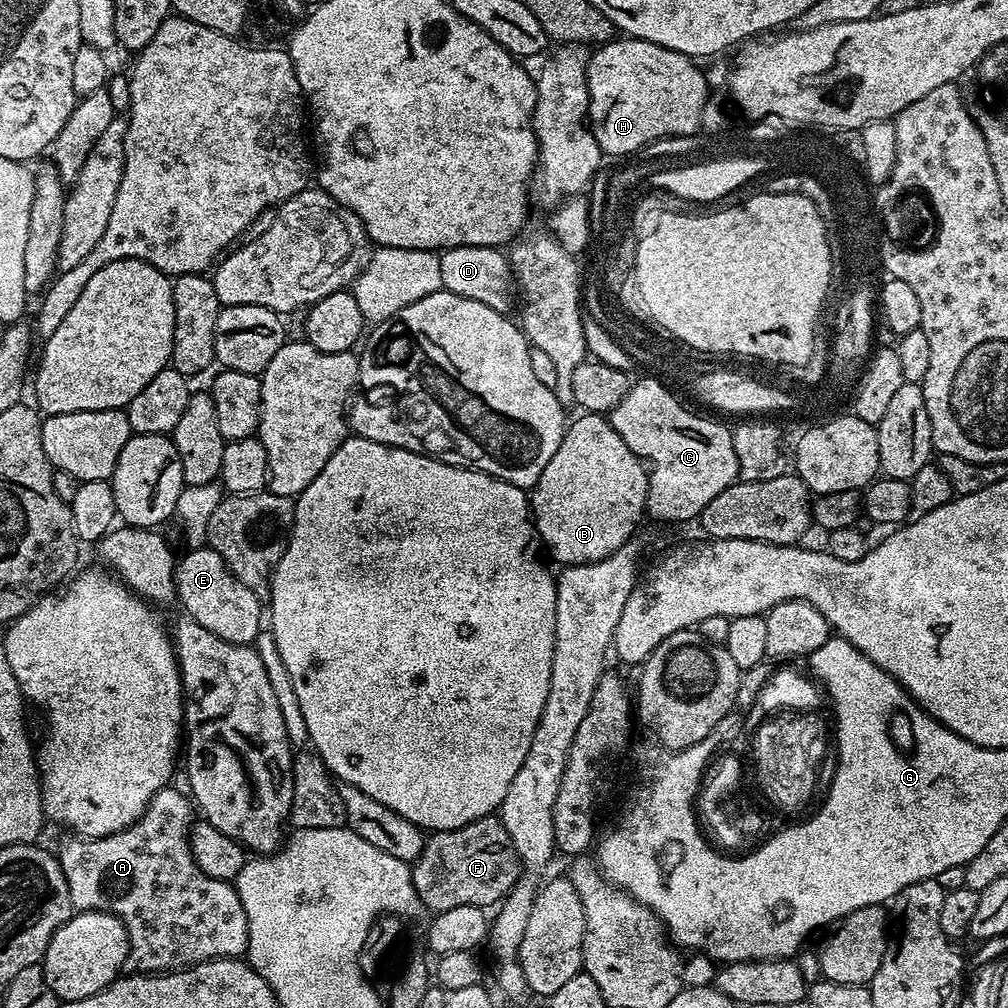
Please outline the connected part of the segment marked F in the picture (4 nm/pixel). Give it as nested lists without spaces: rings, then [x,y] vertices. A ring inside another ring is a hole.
[[[495,815],[483,816],[481,820],[454,830],[431,833],[411,869],[420,903],[432,914],[454,910],[454,906],[491,909],[503,901],[522,875],[514,842]]]

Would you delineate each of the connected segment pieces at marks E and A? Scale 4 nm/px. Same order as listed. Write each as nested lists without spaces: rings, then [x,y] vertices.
[[[193,548],[185,553],[176,568],[176,596],[188,611],[185,612],[187,619],[206,626],[210,634],[218,634],[218,638],[231,644],[255,645],[262,627],[258,593],[242,583],[213,548]]]
[[[175,786],[158,790],[144,813],[126,830],[109,836],[64,840],[60,844],[60,852],[58,851],[73,909],[76,912],[108,912],[117,916],[126,926],[126,968],[132,974],[163,974],[190,968],[193,964],[201,964],[207,960],[240,958],[248,951],[246,910],[242,910],[242,898],[238,898],[235,883],[210,878],[210,874],[203,872],[198,862],[194,862],[190,846],[194,804],[181,792]]]

